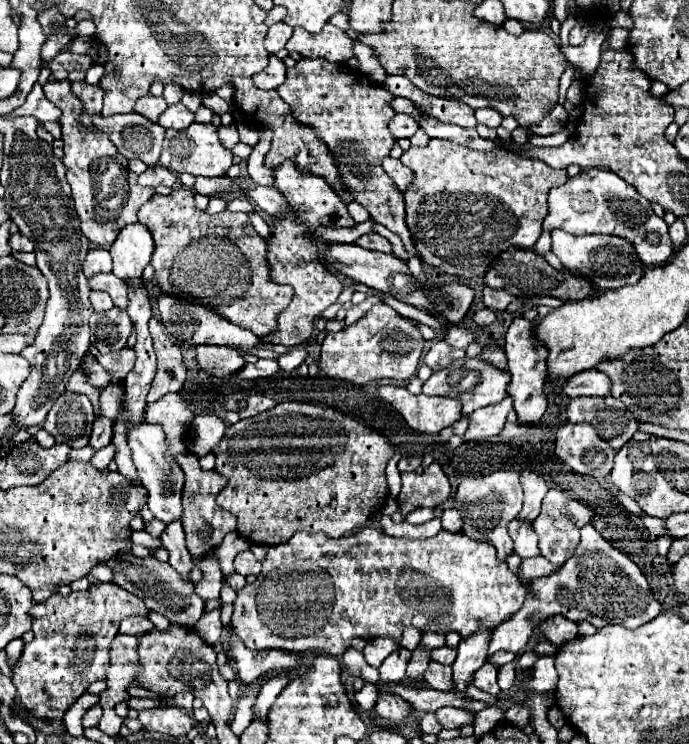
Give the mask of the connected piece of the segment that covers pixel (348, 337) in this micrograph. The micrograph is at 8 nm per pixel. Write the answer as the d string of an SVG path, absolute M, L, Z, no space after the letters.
M375 304L361 320L339 332L329 332L321 346L319 368L339 380L351 384L367 384L371 380L409 380L417 372L425 340L419 330L387 304Z

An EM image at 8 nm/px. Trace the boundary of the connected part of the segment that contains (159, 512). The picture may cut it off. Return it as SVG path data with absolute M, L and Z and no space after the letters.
M141 424L139 428L131 430L127 434L129 438L129 446L131 446L131 456L135 462L135 468L139 472L139 478L143 482L143 486L147 488L147 506L153 512L153 516L165 524L169 524L171 520L177 520L183 512L181 508L181 488L183 488L183 470L179 468L179 464L169 456L167 448L165 448L165 434L159 426L149 426L149 424Z

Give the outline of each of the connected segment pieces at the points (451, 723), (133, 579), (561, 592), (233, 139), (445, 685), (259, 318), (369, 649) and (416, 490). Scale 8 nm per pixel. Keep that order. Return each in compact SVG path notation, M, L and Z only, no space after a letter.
M451 706L439 708L435 716L443 728L461 728L465 724L473 724L473 714L467 714L465 710L451 708Z
M119 552L119 556L115 556L115 560L107 560L107 566L113 572L113 582L121 588L125 588L127 592L143 598L147 602L147 608L153 612L163 614L169 622L175 624L183 624L185 628L193 628L193 624L201 618L203 614L203 598L195 594L193 584L185 582L173 568L169 562L159 562L155 556L147 556L147 558L137 558L129 552Z
M591 524L585 528L585 536L577 544L573 556L553 574L529 580L527 594L523 608L491 630L489 656L499 650L515 654L521 652L529 642L527 638L533 636L539 624L553 616L565 616L573 622L589 620L597 628L605 624L621 624L633 630L663 614L663 606L655 600L641 568L623 552L613 548Z
M231 124L231 126L221 126L221 128L219 128L219 140L221 140L221 144L223 144L225 148L233 148L233 146L239 142L235 124Z
M433 662L429 664L427 668L427 676L423 678L431 688L435 690L449 690L451 688L451 668L449 666L441 666L439 662Z
M177 188L169 196L155 194L143 210L139 210L139 222L145 224L155 240L155 252L151 258L151 266L155 268L155 280L161 292L171 296L187 296L187 300L195 300L195 304L213 308L219 316L231 320L233 324L251 330L255 336L267 336L275 330L279 312L287 308L291 302L291 286L275 284L269 278L267 264L267 244L255 232L251 220L243 212L223 210L219 214L207 214L195 208L193 190Z
M375 638L375 640L369 640L369 642L367 642L363 654L365 654L365 660L367 660L371 666L379 668L381 662L383 662L393 650L397 650L397 648L399 648L399 644L397 644L395 640L391 640L391 638Z
M429 464L421 474L403 472L401 474L401 492L397 496L397 508L401 516L417 508L435 508L437 504L449 500L451 484L443 474L439 464Z

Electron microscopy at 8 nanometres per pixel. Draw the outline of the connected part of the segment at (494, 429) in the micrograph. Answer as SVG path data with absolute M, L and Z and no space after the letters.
M505 396L499 404L489 404L487 408L479 408L469 416L469 430L465 432L463 440L473 442L485 442L491 436L497 436L503 426L507 414L513 410L513 402L509 396Z

